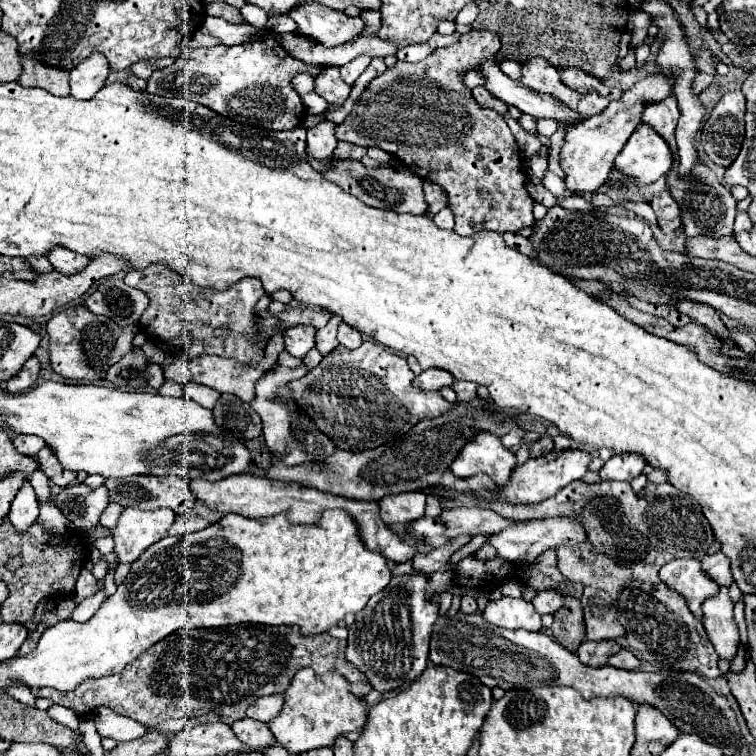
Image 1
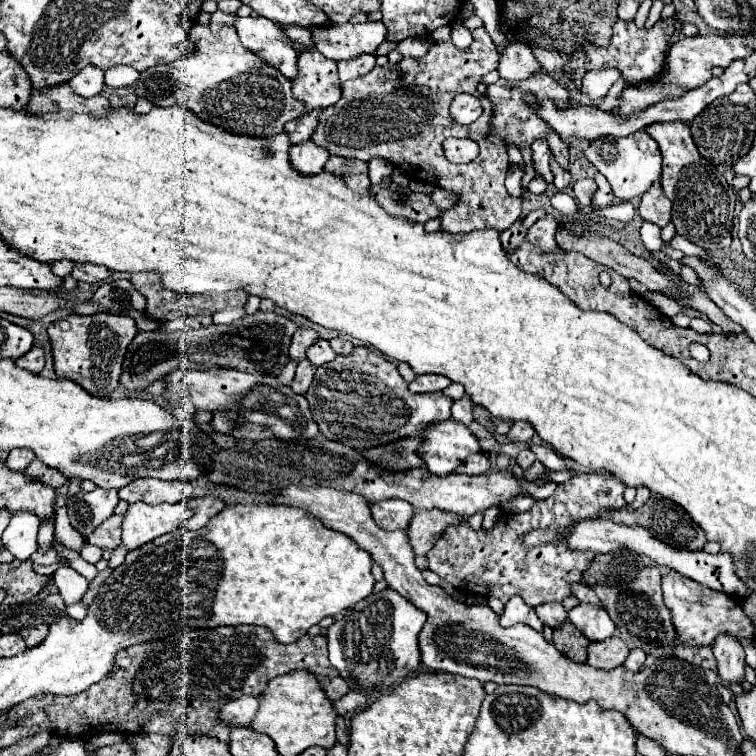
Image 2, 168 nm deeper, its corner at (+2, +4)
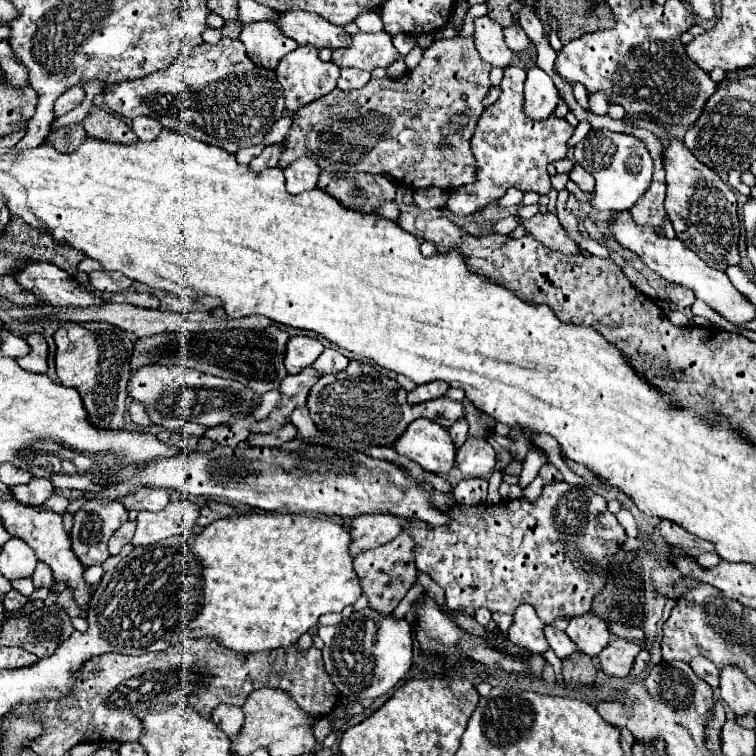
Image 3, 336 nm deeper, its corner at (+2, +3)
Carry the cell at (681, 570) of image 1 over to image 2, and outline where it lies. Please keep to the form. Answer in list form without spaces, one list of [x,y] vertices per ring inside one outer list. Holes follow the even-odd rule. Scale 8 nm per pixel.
[[[669,570],[669,574],[663,576],[663,598],[665,598],[665,604],[673,612],[673,626],[677,628],[679,640],[683,644],[711,646],[713,640],[717,638],[717,634],[721,634],[721,632],[729,632],[729,634],[737,636],[737,640],[745,638],[745,636],[747,638],[753,636],[753,626],[747,620],[747,616],[737,600],[733,602],[733,598],[729,594],[711,590],[687,576],[681,576],[675,570]]]

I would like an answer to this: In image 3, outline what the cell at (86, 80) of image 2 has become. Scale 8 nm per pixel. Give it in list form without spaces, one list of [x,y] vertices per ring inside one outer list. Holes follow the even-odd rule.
[[[75,85],[75,87],[71,87],[71,89],[67,89],[57,101],[55,101],[55,117],[61,117],[61,115],[65,115],[65,113],[69,113],[71,109],[75,109],[81,101],[83,101],[83,97],[85,97],[85,91],[83,91],[83,87],[81,85]]]

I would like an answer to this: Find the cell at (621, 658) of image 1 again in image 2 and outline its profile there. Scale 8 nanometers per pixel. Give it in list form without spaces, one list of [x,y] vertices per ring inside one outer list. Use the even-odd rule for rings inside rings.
[[[631,650],[629,652],[629,656],[625,658],[625,662],[623,662],[623,666],[627,668],[627,670],[631,670],[631,672],[637,672],[641,666],[643,666],[643,662],[645,662],[645,652],[641,652],[641,650]]]

